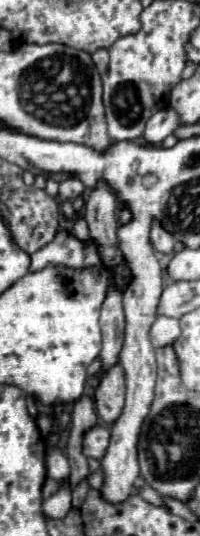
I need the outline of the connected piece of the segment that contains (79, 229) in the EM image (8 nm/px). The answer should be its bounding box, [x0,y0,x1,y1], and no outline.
[72,215,90,241]

